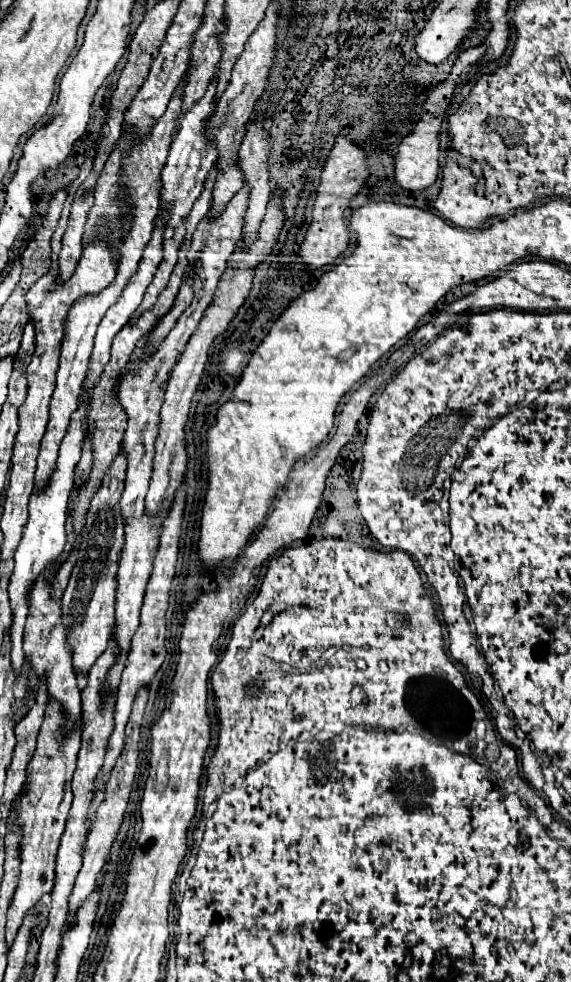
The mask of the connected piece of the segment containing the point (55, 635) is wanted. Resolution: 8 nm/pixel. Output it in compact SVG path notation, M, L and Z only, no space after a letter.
M35 581L35 589L31 589L29 597L29 617L25 625L25 659L33 665L39 679L47 671L47 691L51 697L59 699L69 715L69 725L77 725L81 713L81 695L77 689L75 671L71 669L71 649L67 649L67 629L63 629L61 621L61 599L55 601L51 597L51 585L43 585L43 581Z

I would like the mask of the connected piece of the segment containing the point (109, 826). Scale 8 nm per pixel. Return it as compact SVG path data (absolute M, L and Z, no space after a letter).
M143 687L139 689L139 695L135 697L135 703L133 703L133 713L129 717L129 723L127 723L127 737L125 737L125 747L113 767L113 771L109 773L109 779L107 779L107 785L105 785L105 799L101 801L101 805L97 807L95 811L95 819L91 823L91 831L89 831L89 837L87 837L87 845L85 845L85 851L83 851L83 867L77 875L77 881L75 881L75 889L73 889L73 895L71 895L71 919L75 917L75 911L77 907L85 901L85 897L97 887L97 879L99 879L99 873L105 865L105 859L109 855L109 849L111 849L111 843L115 841L117 837L117 831L121 827L121 821L123 821L123 813L125 813L125 807L129 803L129 793L131 793L131 785L135 781L135 773L137 773L137 759L139 759L139 729L141 729L141 719L143 719L143 711L145 711L145 705L147 705L147 697L149 697L149 687Z

